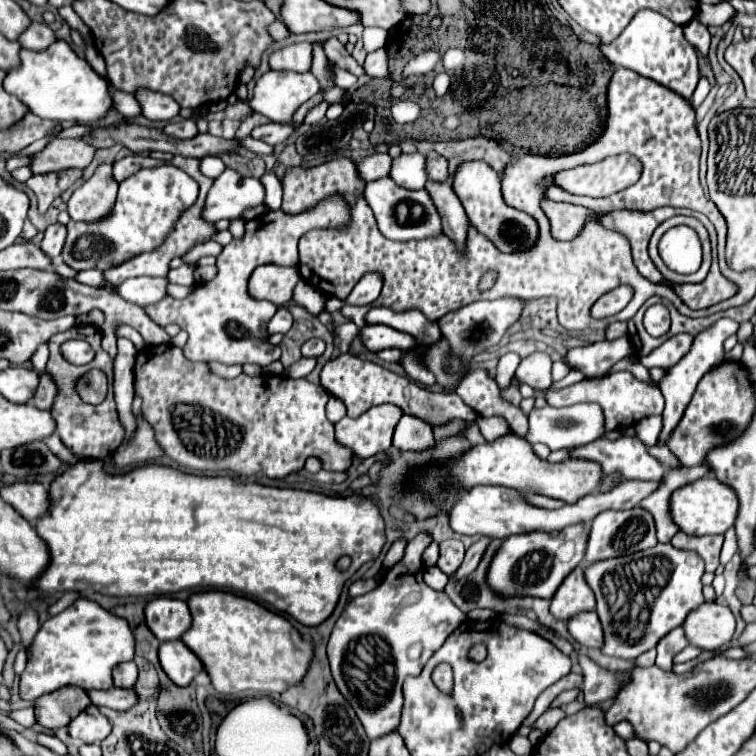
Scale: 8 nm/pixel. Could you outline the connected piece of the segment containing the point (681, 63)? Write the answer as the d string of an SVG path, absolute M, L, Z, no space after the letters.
M643 10L637 12L631 24L609 44L599 44L601 54L613 64L629 68L645 78L651 78L659 82L661 86L673 90L681 98L689 100L697 82L699 82L699 68L697 68L697 52L695 48L685 40L681 26L671 24L665 16Z

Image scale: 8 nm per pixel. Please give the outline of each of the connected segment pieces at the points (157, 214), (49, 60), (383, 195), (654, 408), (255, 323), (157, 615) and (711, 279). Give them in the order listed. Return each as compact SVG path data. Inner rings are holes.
M163 164L157 168L139 170L135 176L119 184L117 202L113 214L99 224L87 222L69 222L67 240L63 246L63 262L73 270L107 270L111 266L123 264L141 252L155 250L165 236L171 232L171 226L179 218L183 208L189 208L197 198L199 186L183 170Z
M55 40L51 46L47 46L45 50L39 50L39 52L21 48L19 58L21 58L21 64L7 72L7 76L3 80L3 88L9 94L17 96L39 118L47 118L53 122L95 122L95 120L105 118L105 114L113 108L111 96L107 92L107 86L109 86L107 80L97 76L93 72L93 68L89 66L89 62L79 58L65 40Z
M379 178L379 180L365 182L363 196L375 214L379 232L389 240L399 240L399 242L421 240L421 238L437 236L443 232L439 212L433 206L433 202L425 190L399 188L391 178Z
M628 371L613 372L609 376L603 376L601 380L585 378L583 382L573 384L573 386L565 386L559 390L547 390L545 400L549 406L571 406L571 404L579 404L579 402L597 402L597 404L601 404L601 408L605 412L607 430L629 428L629 426L635 426L645 416L653 416L653 414L663 412L661 390L639 381Z
M331 196L329 200L323 200L323 204L315 206L311 212L303 212L299 216L287 216L281 210L277 212L265 212L261 218L249 220L245 222L245 234L243 238L233 238L227 246L223 246L221 254L217 256L217 274L213 280L197 284L197 288L183 300L173 300L171 296L165 296L163 300L159 300L157 304L151 304L143 308L146 314L159 324L159 326L167 326L167 324L179 324L187 334L189 340L183 346L183 354L187 360L191 362L221 362L221 364L259 364L261 368L269 366L271 362L279 360L281 356L281 348L271 348L267 344L267 320L275 314L275 304L271 302L263 302L263 300L253 300L247 294L247 280L253 272L253 268L261 266L261 264L279 264L279 266L297 266L297 242L299 238L311 230L311 228L341 228L343 224L347 224L347 216L349 216L349 208L345 204L345 200L341 196Z
M153 598L145 606L145 622L159 642L179 640L191 624L191 614L183 600Z
M713 260L711 270L707 274L707 278L698 284L671 284L671 288L684 304L693 310L699 308L709 308L713 304L719 304L731 296L737 294L737 284L733 284L731 280L727 280L717 266L717 260Z

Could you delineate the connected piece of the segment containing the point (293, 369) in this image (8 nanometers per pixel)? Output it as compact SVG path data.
M299 358L295 364L291 364L285 372L291 378L305 378L315 368L315 358Z

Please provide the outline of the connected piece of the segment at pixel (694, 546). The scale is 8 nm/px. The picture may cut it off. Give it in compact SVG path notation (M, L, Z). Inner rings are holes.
M677 532L671 538L671 544L675 548L685 548L685 550L695 550L701 554L701 558L705 560L707 572L715 572L715 568L719 566L719 552L723 546L723 534L719 536L687 536L683 532Z

